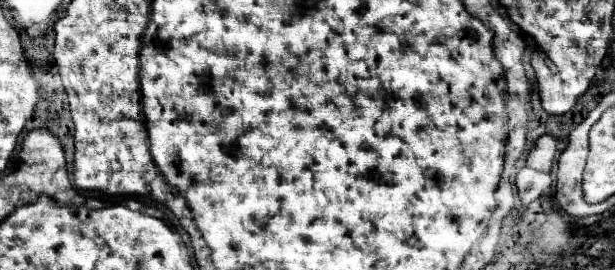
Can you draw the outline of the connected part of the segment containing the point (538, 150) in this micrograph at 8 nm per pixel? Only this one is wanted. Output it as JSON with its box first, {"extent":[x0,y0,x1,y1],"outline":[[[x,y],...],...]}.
{"extent":[526,135,556,171],"outline":[[[542,135],[536,141],[534,149],[528,153],[526,165],[534,167],[538,171],[550,171],[554,155],[556,155],[556,141],[554,141],[554,137],[552,135]]]}

